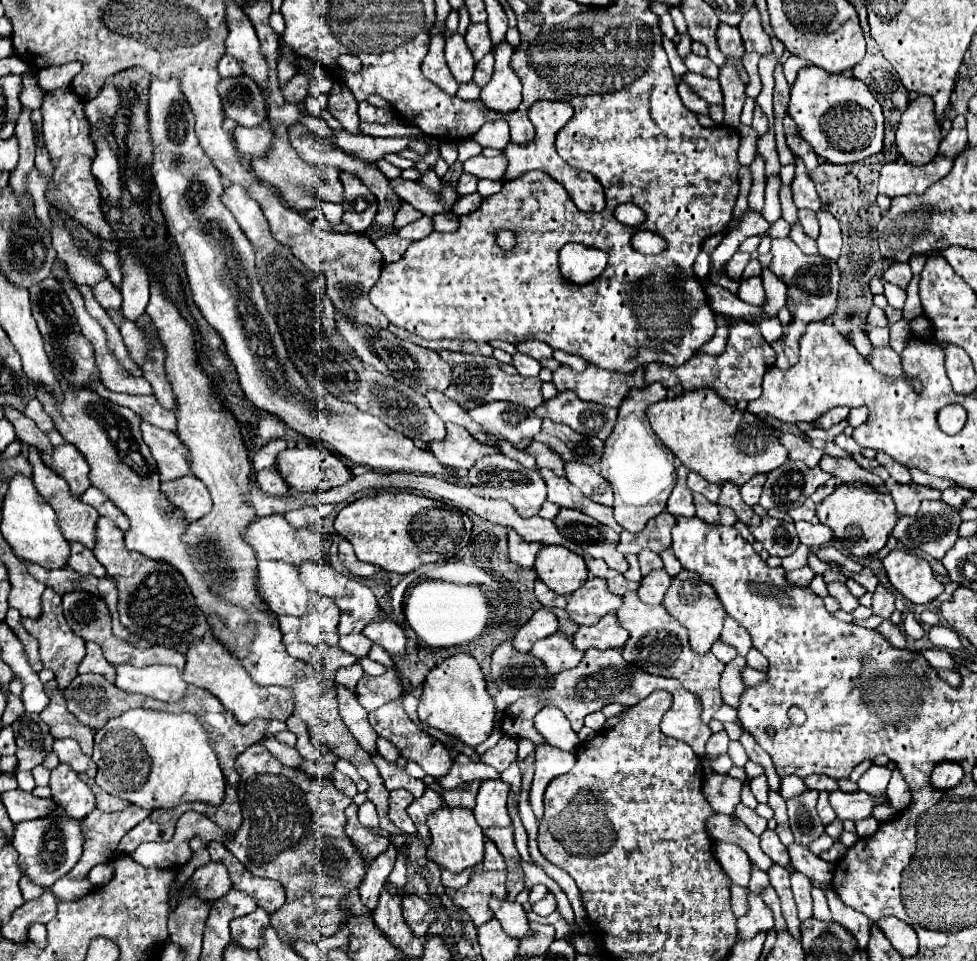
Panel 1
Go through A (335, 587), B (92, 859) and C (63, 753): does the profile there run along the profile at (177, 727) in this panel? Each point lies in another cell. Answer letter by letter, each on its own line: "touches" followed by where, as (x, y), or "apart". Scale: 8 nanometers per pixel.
A: apart
B: touches (140, 806)
C: touches (95, 765)

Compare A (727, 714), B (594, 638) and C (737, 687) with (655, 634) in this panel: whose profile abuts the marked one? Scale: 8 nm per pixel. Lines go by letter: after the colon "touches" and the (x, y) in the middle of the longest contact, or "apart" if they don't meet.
A: touches (717, 709)
B: touches (623, 628)
C: touches (719, 685)

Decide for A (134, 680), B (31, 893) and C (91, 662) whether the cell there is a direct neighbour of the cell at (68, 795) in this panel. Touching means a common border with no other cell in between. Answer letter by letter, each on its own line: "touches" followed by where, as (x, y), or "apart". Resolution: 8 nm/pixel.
A: apart
B: apart
C: apart

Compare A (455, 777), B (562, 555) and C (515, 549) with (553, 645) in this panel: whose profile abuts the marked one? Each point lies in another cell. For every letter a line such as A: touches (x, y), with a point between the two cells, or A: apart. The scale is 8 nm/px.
A: apart
B: apart
C: apart

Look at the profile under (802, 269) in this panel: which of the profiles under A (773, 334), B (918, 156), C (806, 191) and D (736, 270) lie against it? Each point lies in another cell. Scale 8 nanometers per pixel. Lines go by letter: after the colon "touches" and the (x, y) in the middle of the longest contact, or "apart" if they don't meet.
A: touches (780, 336)
B: apart
C: apart
D: apart

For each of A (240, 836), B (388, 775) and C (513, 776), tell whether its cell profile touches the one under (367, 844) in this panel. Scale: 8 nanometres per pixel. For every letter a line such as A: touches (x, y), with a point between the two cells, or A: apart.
A: touches (354, 847)
B: apart
C: apart

